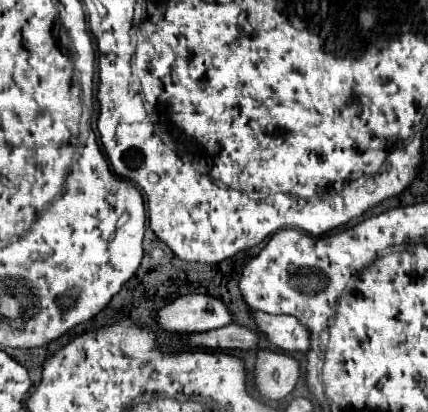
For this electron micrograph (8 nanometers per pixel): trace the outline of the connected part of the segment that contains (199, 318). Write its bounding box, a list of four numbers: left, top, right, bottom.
[154,295,232,333]

